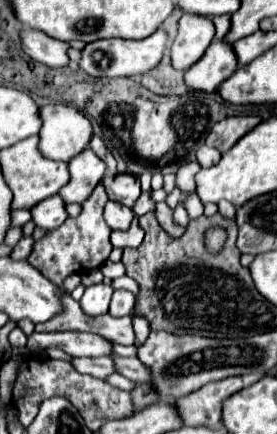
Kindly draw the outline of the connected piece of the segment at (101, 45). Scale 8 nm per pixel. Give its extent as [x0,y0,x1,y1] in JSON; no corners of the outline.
[79,30,167,78]

